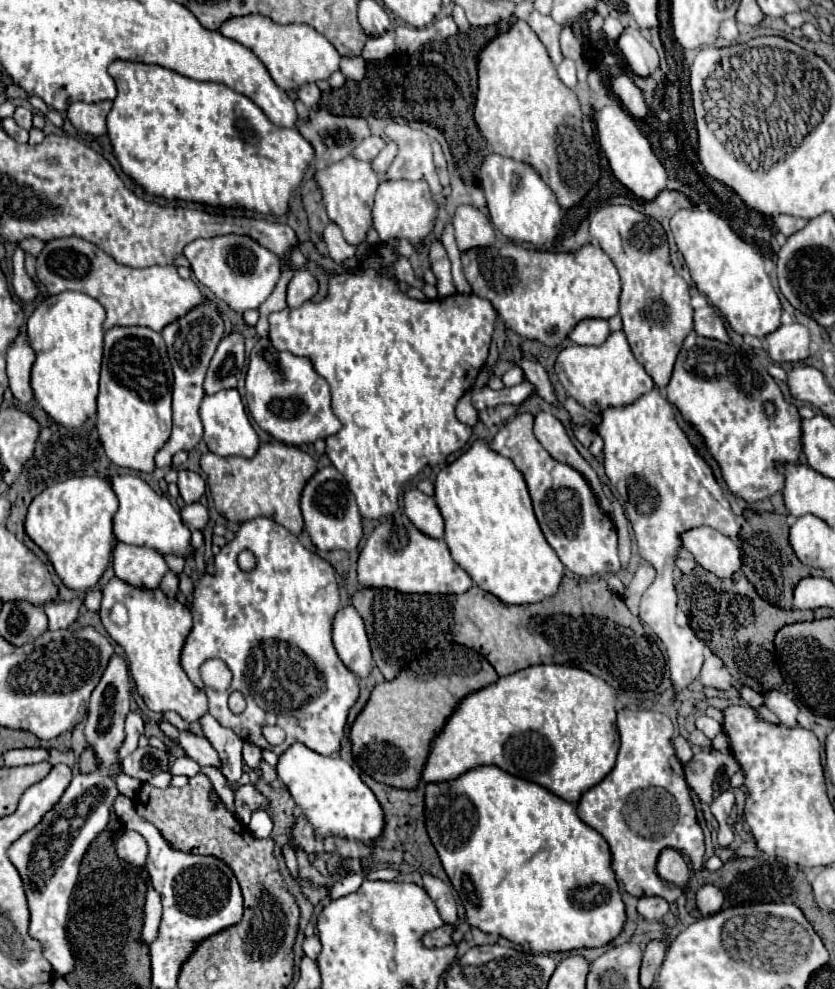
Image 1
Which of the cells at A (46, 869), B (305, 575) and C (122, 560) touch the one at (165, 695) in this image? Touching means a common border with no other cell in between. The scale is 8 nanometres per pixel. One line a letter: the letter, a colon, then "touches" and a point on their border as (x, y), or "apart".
A: touches (127, 666)
B: touches (184, 669)
C: touches (133, 585)

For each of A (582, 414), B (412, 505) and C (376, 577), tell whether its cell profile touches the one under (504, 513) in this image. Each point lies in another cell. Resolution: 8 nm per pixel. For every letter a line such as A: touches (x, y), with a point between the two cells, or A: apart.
A: apart
B: touches (442, 516)
C: touches (458, 563)

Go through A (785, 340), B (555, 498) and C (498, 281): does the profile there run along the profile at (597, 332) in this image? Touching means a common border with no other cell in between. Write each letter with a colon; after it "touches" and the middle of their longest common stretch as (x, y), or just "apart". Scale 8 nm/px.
A: apart
B: apart
C: touches (586, 318)

